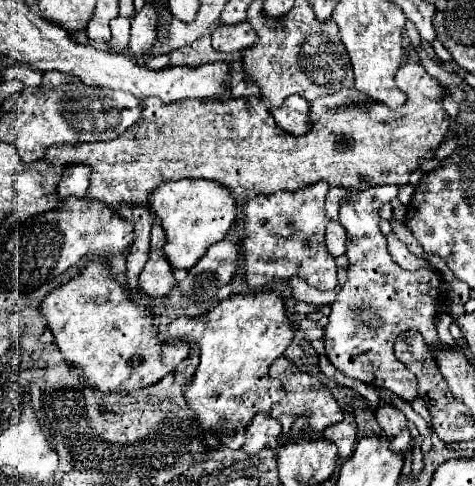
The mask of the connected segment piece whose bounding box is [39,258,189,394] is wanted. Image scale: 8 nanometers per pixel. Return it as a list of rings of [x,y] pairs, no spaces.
[[[101,258],[91,260],[77,278],[47,294],[39,314],[47,320],[67,364],[77,370],[93,390],[103,394],[131,394],[153,386],[189,356],[187,342],[159,344],[149,308],[129,300],[129,294],[109,276],[105,260]]]

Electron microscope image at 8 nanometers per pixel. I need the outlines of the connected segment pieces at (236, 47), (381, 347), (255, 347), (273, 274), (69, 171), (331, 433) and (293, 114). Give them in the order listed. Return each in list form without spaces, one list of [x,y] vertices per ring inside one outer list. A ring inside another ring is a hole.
[[[249,22],[235,26],[217,26],[213,32],[213,48],[225,54],[235,54],[247,50],[257,42],[257,34]]]
[[[373,186],[367,190],[345,190],[345,202],[339,208],[339,222],[345,226],[347,234],[347,282],[337,292],[337,300],[331,304],[331,318],[325,326],[325,352],[329,362],[343,372],[349,378],[357,378],[365,384],[373,384],[377,388],[387,388],[403,400],[413,400],[417,394],[417,384],[413,380],[415,376],[407,368],[403,368],[403,362],[399,362],[393,354],[393,342],[399,336],[399,332],[405,330],[417,330],[423,334],[425,342],[429,346],[439,344],[437,328],[435,328],[435,316],[441,308],[441,302],[449,302],[451,286],[443,278],[439,270],[431,268],[419,268],[415,272],[403,270],[399,264],[395,264],[387,252],[385,236],[379,232],[379,208],[389,202],[391,198],[397,198],[397,186]]]
[[[263,292],[257,296],[233,294],[221,300],[213,310],[197,318],[177,318],[169,324],[169,332],[189,332],[189,338],[199,346],[199,366],[185,386],[183,394],[187,406],[195,412],[195,420],[203,428],[203,448],[213,448],[215,444],[223,444],[225,438],[235,436],[239,428],[247,428],[257,412],[269,412],[275,402],[285,396],[285,390],[279,380],[269,378],[269,366],[275,358],[279,358],[285,348],[293,340],[293,330],[285,318],[283,300],[275,292]]]
[[[327,182],[305,186],[295,192],[279,192],[271,196],[251,198],[243,202],[245,212],[245,238],[243,248],[243,278],[249,288],[261,288],[269,282],[299,276],[311,288],[333,290],[337,286],[337,266],[333,256],[325,248],[325,196],[329,192]]]
[[[69,164],[69,166],[65,166],[63,180],[57,186],[57,198],[59,200],[65,200],[69,196],[83,198],[85,190],[89,186],[89,174],[91,174],[89,166],[83,166],[83,164]]]
[[[345,414],[345,418],[339,424],[329,426],[323,432],[323,438],[337,446],[337,450],[339,450],[337,456],[341,460],[347,460],[353,454],[353,448],[357,442],[357,424],[355,424],[353,414]]]
[[[291,96],[283,106],[271,108],[271,114],[281,130],[287,130],[289,134],[307,134],[311,130],[311,122],[307,120],[309,116],[309,106],[305,98]]]

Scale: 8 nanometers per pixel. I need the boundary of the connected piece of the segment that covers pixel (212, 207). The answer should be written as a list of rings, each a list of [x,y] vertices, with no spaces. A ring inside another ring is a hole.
[[[177,180],[159,184],[149,196],[149,210],[161,222],[167,244],[163,254],[173,270],[189,270],[207,252],[207,248],[225,238],[235,220],[235,200],[229,190],[217,182],[207,180]]]

